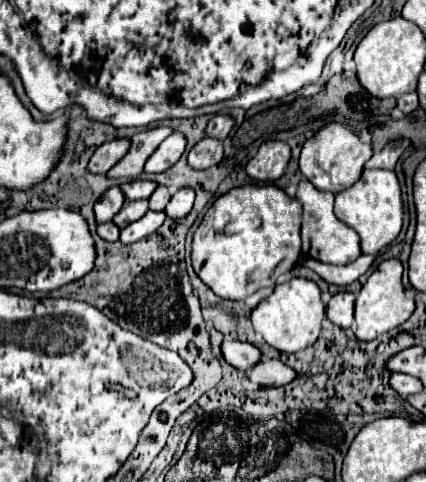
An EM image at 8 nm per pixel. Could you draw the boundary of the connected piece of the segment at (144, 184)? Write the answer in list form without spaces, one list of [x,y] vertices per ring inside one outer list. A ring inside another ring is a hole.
[[[135,179],[135,181],[127,181],[123,185],[119,185],[125,199],[135,201],[135,199],[149,199],[149,195],[155,191],[157,183],[153,181],[143,181],[143,179]]]

